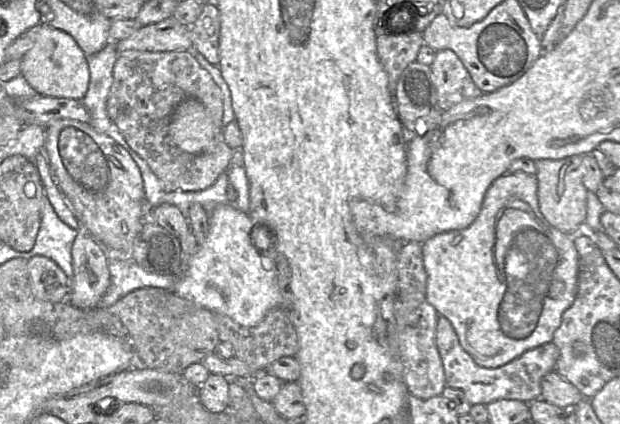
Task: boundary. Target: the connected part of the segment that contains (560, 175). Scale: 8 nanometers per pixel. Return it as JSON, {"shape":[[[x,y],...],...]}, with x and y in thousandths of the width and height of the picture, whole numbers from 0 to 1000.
{"shape":[[[926,366],[903,377],[865,377],[869,493],[881,519],[897,540],[918,554],[939,547],[947,512],[947,453],[939,429],[942,366]]]}

